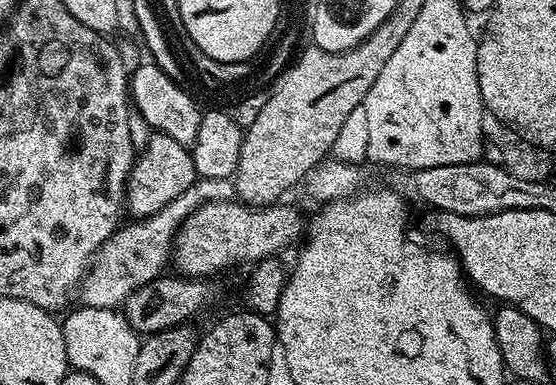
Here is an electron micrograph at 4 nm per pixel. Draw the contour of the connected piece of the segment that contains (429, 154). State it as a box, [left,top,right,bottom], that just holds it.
[362,42,485,170]

